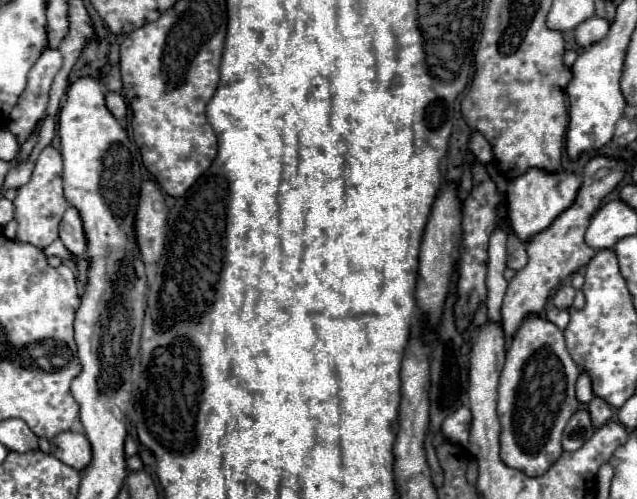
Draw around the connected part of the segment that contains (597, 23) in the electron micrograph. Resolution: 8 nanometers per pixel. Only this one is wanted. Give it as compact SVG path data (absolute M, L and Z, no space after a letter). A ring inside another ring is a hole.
M591 17L575 29L575 41L581 49L587 49L589 45L605 39L605 33L609 33L609 23L601 17Z

